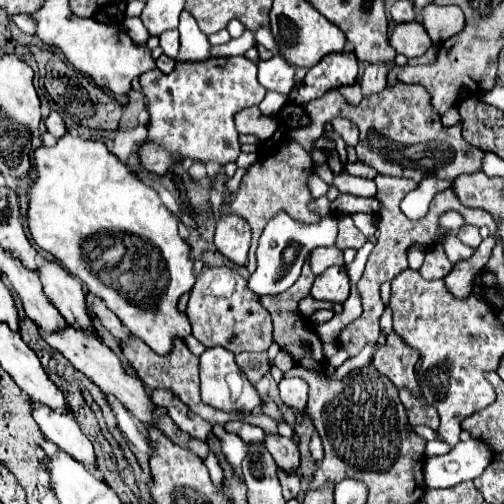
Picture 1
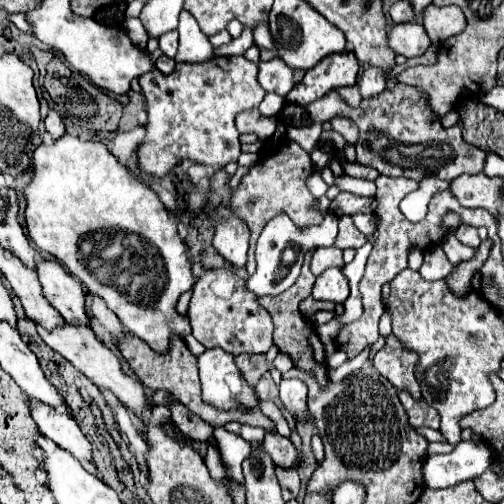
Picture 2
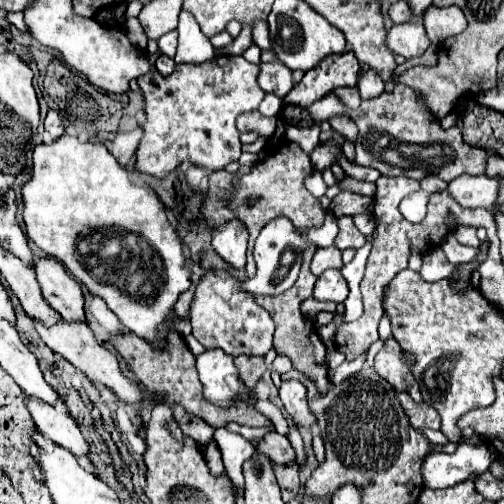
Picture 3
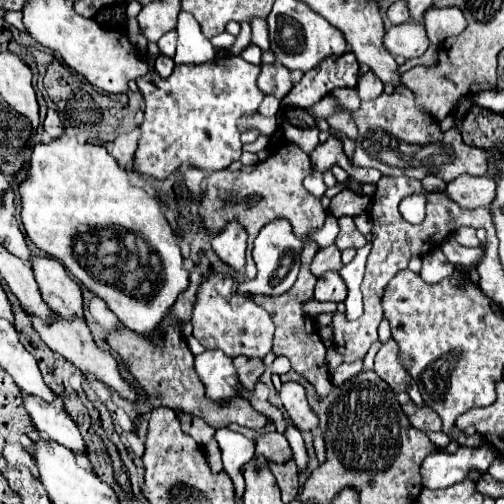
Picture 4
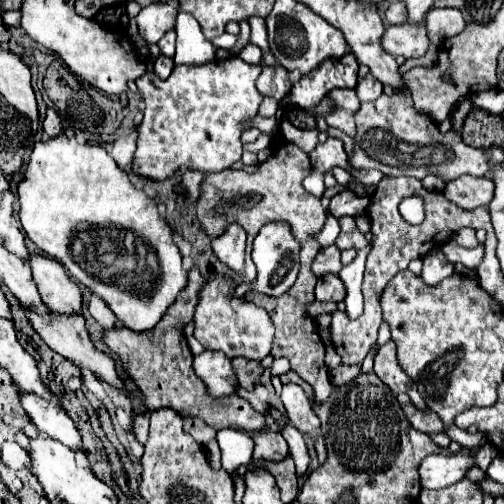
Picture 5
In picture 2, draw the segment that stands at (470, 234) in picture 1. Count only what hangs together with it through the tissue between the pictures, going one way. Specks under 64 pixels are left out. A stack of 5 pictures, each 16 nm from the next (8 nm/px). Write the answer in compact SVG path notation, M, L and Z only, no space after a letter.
M460 226L460 230L456 232L456 238L466 244L466 246L478 246L480 244L480 236L478 236L478 228L474 226Z

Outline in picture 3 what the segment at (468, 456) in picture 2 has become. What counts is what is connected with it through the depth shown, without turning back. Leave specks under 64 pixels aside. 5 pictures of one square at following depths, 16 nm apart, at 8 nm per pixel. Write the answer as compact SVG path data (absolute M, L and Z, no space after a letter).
M460 442L452 454L430 454L422 464L426 488L450 488L458 482L480 476L494 462L494 452L486 442Z

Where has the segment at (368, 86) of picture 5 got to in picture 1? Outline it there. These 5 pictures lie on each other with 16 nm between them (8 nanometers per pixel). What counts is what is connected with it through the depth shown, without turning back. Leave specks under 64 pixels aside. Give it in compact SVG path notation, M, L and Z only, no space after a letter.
M368 64L366 70L364 70L364 76L360 80L364 96L368 96L368 92L380 92L386 86L388 74L390 74L390 66L386 66L386 64Z

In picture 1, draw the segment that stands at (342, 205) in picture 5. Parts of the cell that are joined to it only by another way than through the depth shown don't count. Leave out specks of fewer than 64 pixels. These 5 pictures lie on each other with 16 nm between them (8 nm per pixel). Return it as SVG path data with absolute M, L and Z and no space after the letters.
M340 194L334 202L332 202L332 210L336 214L340 214L340 210L344 210L344 214L356 214L356 212L372 212L376 214L380 210L380 204L376 198L362 198L362 196L352 196L352 194Z

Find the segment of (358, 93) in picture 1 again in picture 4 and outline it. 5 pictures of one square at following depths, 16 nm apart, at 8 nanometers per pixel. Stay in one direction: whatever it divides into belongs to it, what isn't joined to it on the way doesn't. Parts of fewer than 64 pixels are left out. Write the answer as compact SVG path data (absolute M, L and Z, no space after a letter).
M338 88L338 90L332 90L332 96L336 96L336 100L344 108L358 108L360 106L360 98L358 98L356 88Z

